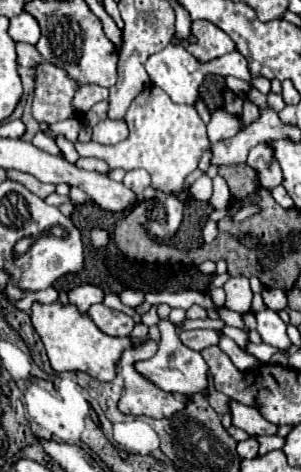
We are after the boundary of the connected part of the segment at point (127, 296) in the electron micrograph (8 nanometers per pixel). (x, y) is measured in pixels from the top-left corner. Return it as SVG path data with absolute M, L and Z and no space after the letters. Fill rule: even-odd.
M123 290L123 292L119 294L119 298L121 298L121 302L123 302L125 306L129 306L129 308L139 308L139 306L145 302L145 294L139 292L139 290Z

